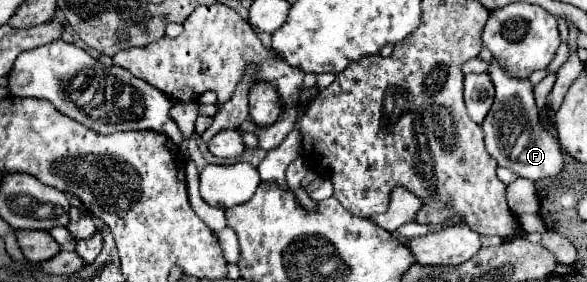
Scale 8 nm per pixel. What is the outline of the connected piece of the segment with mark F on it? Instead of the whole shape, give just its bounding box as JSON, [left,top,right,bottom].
[482,58,568,182]

